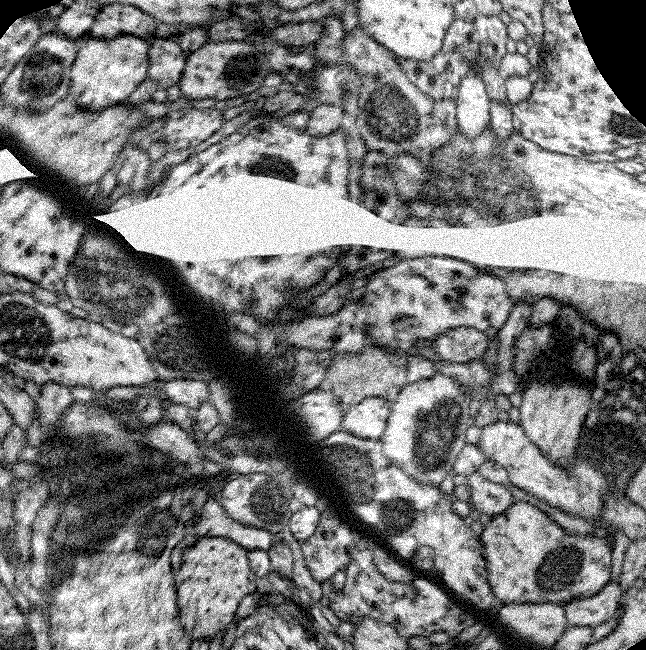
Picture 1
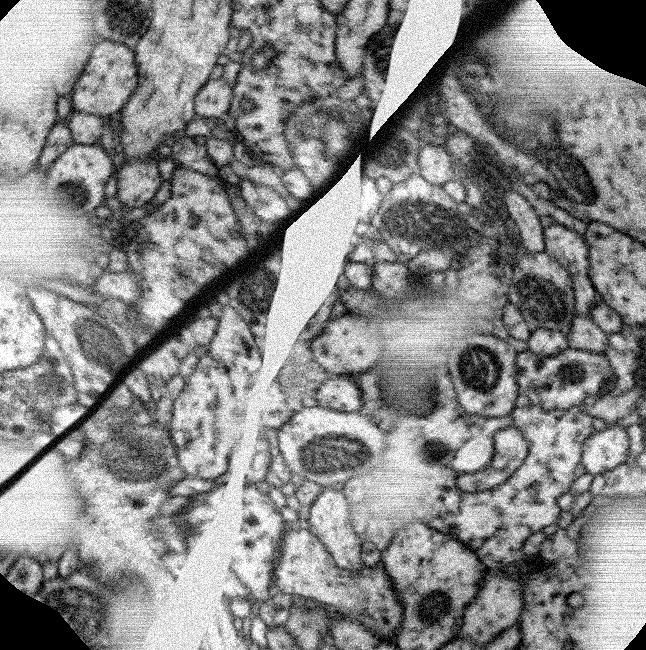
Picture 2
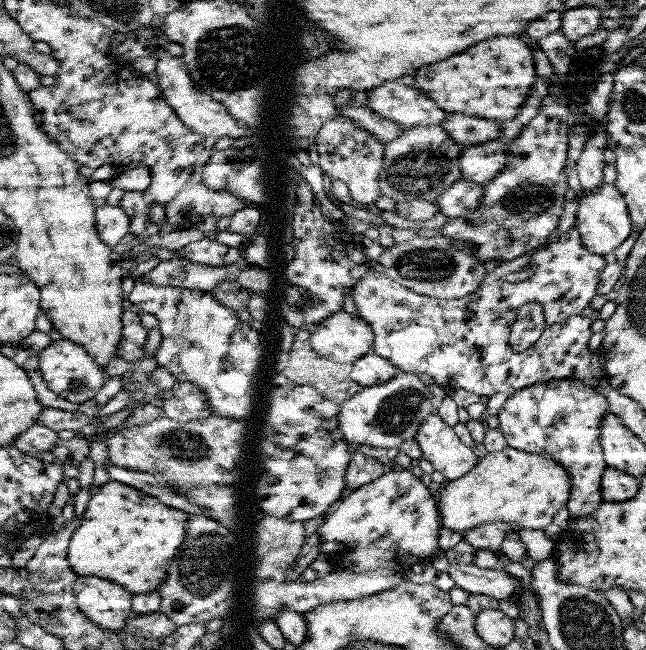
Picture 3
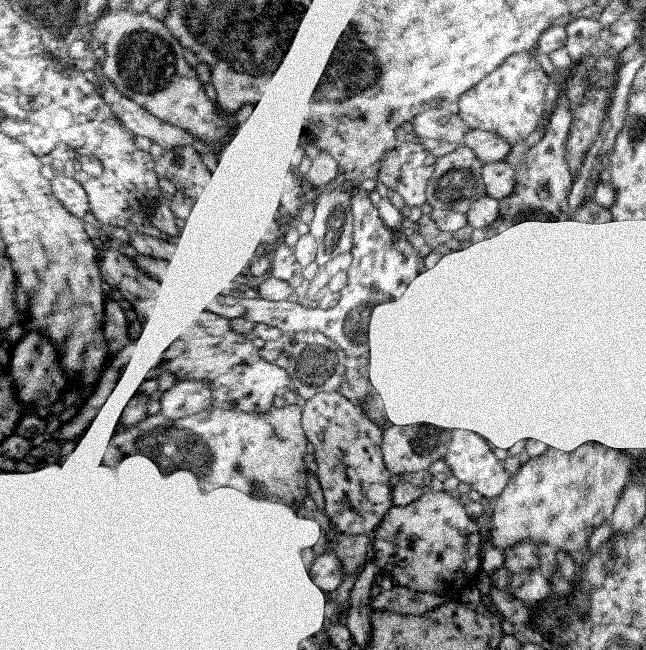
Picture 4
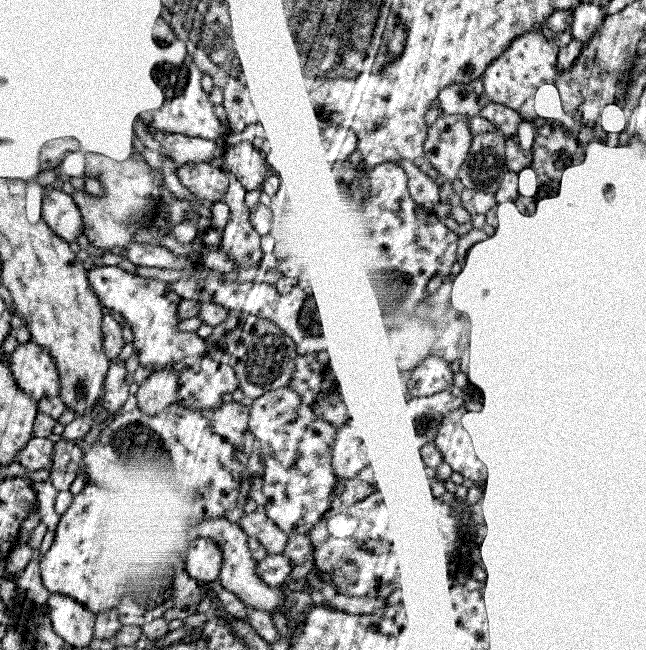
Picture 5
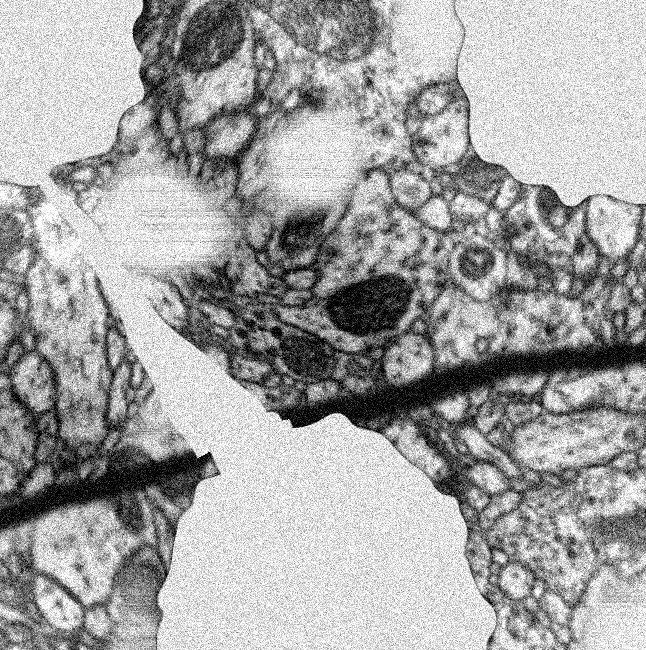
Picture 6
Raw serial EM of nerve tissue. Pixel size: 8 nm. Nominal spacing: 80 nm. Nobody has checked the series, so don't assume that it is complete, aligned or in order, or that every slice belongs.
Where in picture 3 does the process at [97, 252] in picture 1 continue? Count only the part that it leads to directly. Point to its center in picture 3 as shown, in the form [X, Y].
[245, 167]

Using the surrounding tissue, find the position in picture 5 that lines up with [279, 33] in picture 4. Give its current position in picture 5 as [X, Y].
[351, 35]

